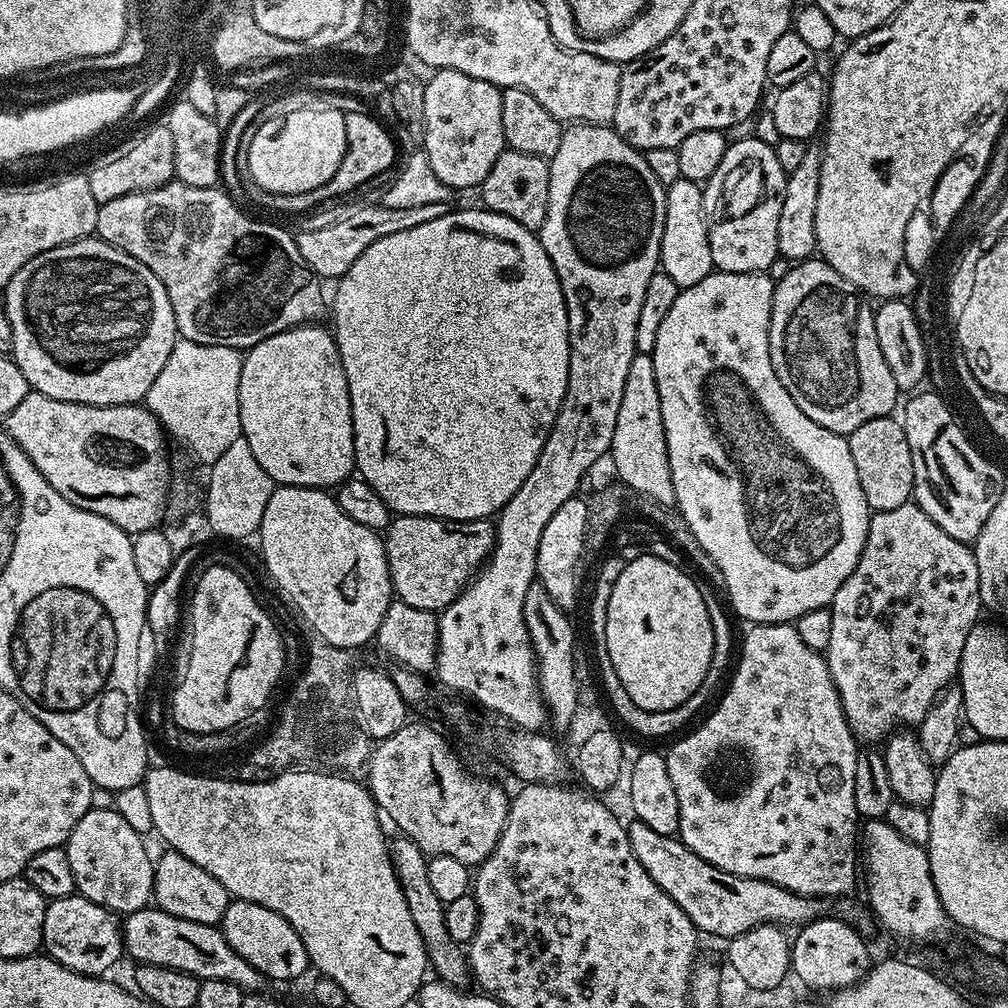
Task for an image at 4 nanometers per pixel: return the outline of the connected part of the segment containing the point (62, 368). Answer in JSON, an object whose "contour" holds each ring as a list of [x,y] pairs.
{"contour":[[[99,238],[75,240],[30,258],[30,262],[26,262],[26,266],[22,266],[22,270],[18,270],[14,278],[10,278],[8,285],[2,289],[2,296],[4,296],[2,306],[10,318],[10,330],[14,330],[10,355],[15,360],[18,370],[22,370],[31,391],[40,392],[43,396],[62,402],[93,404],[103,408],[119,404],[140,404],[150,386],[154,386],[154,378],[158,378],[162,366],[166,366],[166,358],[170,358],[170,350],[174,350],[178,339],[174,310],[170,306],[170,298],[162,282],[158,282],[158,278],[154,278],[154,274],[146,266],[142,266],[142,262]]]}

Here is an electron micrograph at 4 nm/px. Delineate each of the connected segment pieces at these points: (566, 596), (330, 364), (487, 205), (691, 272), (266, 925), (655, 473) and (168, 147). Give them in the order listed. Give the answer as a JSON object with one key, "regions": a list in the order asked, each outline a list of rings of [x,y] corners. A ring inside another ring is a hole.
{"regions":[[[[579,495],[572,496],[546,522],[546,530],[542,530],[542,542],[538,542],[538,558],[536,559],[536,580],[546,586],[546,594],[558,607],[572,610],[576,604],[576,591],[580,588],[580,580],[576,577],[576,567],[580,564],[580,555],[585,555],[588,538],[588,500]]],[[[315,323],[302,324],[299,328],[291,328],[282,334],[274,334],[262,342],[258,342],[253,348],[243,353],[242,378],[238,382],[238,406],[240,407],[240,431],[246,442],[250,444],[254,452],[254,458],[258,460],[263,470],[277,485],[287,486],[293,484],[299,488],[335,489],[342,481],[353,475],[356,466],[356,451],[354,450],[354,426],[352,425],[352,407],[350,406],[350,394],[346,382],[346,370],[342,366],[340,351],[336,345],[336,337],[327,327],[316,328]]],[[[508,148],[494,166],[490,174],[478,186],[478,193],[484,199],[483,207],[489,212],[497,212],[522,226],[538,230],[546,222],[546,210],[550,198],[550,164],[534,154],[522,154]]],[[[681,178],[666,188],[666,222],[662,226],[660,268],[680,288],[689,288],[713,272],[708,223],[704,217],[704,189],[695,180]]],[[[229,899],[226,906],[226,914],[222,914],[218,925],[221,934],[230,942],[234,954],[246,958],[254,970],[258,970],[269,981],[272,980],[296,980],[304,971],[309,971],[310,965],[306,946],[302,946],[302,938],[274,910],[270,910],[261,904],[255,904],[249,900]]],[[[638,354],[630,362],[630,371],[626,374],[626,390],[622,390],[622,406],[618,406],[618,422],[614,426],[614,438],[610,449],[610,461],[616,467],[619,483],[626,485],[633,493],[645,496],[652,504],[662,504],[665,506],[675,505],[676,495],[674,494],[674,478],[670,478],[670,458],[666,450],[666,430],[662,426],[662,402],[658,402],[658,378],[654,378],[654,362],[651,355]]],[[[160,126],[150,129],[141,140],[134,141],[121,156],[94,165],[92,172],[87,173],[87,178],[90,182],[90,194],[94,194],[97,205],[102,205],[114,198],[122,198],[122,194],[160,188],[169,183],[175,175],[174,138],[170,138],[168,127]]]]}

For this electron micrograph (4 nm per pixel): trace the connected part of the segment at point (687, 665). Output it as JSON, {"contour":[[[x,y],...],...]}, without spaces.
{"contour":[[[645,554],[640,558],[625,563],[622,574],[618,574],[618,582],[610,590],[610,602],[606,602],[606,660],[614,666],[614,674],[618,674],[618,682],[630,694],[634,706],[642,706],[647,712],[669,712],[678,706],[685,704],[687,700],[693,699],[696,691],[703,686],[704,680],[709,679],[708,671],[712,665],[714,654],[714,626],[710,626],[710,614],[706,610],[706,602],[702,602],[702,587],[695,584],[685,573],[683,567],[672,566],[664,562],[655,554]]]}

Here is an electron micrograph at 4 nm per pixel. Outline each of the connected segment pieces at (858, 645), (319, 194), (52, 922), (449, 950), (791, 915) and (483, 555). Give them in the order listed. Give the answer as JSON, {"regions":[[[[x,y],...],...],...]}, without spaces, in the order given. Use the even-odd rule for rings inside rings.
{"regions":[[[[915,502],[903,504],[894,510],[872,512],[868,521],[866,546],[858,558],[858,566],[854,566],[850,578],[846,578],[846,582],[842,582],[842,586],[838,586],[838,594],[834,594],[830,607],[834,623],[830,625],[830,646],[826,650],[826,659],[830,678],[838,690],[838,698],[842,702],[842,710],[846,714],[846,722],[857,741],[883,741],[892,736],[901,726],[918,726],[922,722],[922,718],[926,718],[930,706],[935,704],[941,692],[957,679],[962,658],[962,646],[966,646],[966,638],[970,634],[970,630],[981,619],[980,612],[982,613],[975,551],[965,541],[950,538],[950,534],[946,534],[946,530],[939,528]]],[[[357,110],[344,113],[346,154],[342,158],[342,166],[338,166],[338,170],[334,174],[334,178],[330,178],[330,182],[326,182],[322,186],[318,186],[318,190],[310,190],[306,194],[278,194],[273,200],[268,200],[268,204],[271,204],[268,212],[272,214],[285,212],[288,216],[296,216],[299,212],[309,211],[308,213],[311,213],[320,208],[319,204],[324,204],[327,200],[339,201],[341,199],[339,196],[344,196],[347,192],[354,191],[355,188],[363,189],[365,186],[371,185],[377,178],[383,177],[385,175],[383,172],[396,160],[396,144],[392,141],[391,134],[379,124],[381,121],[371,111],[369,112]]],[[[79,894],[48,901],[42,938],[42,948],[47,955],[83,976],[103,977],[119,962],[120,956],[125,955],[121,917]]],[[[403,834],[391,837],[388,853],[400,880],[402,892],[406,894],[406,906],[410,906],[410,918],[414,918],[414,926],[418,926],[418,934],[424,939],[424,949],[428,952],[428,963],[431,971],[446,984],[463,989],[470,980],[470,969],[465,949],[456,944],[450,934],[446,934],[446,918],[444,917],[444,904],[434,894],[430,886],[430,877],[427,876],[429,857],[415,844],[411,838]]],[[[637,822],[630,825],[627,828],[627,840],[650,878],[687,914],[697,931],[703,935],[706,933],[729,940],[758,925],[803,926],[823,913],[823,903],[819,899],[794,894],[776,883],[718,870],[690,851],[677,837],[662,836],[645,824]]],[[[397,515],[395,519],[389,523],[386,531],[382,536],[384,549],[386,550],[386,562],[390,570],[390,578],[392,579],[392,590],[395,599],[406,602],[406,606],[414,606],[418,610],[426,610],[427,612],[439,613],[450,602],[454,602],[454,598],[458,598],[461,592],[468,587],[473,576],[484,567],[484,562],[489,554],[492,553],[492,547],[496,544],[496,530],[491,519],[487,520],[436,520],[433,516],[402,516]]]]}

